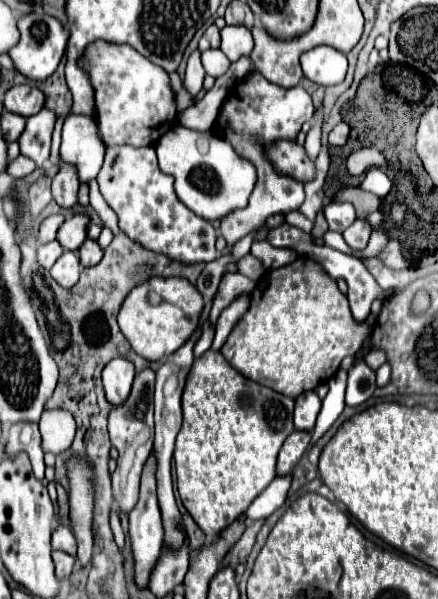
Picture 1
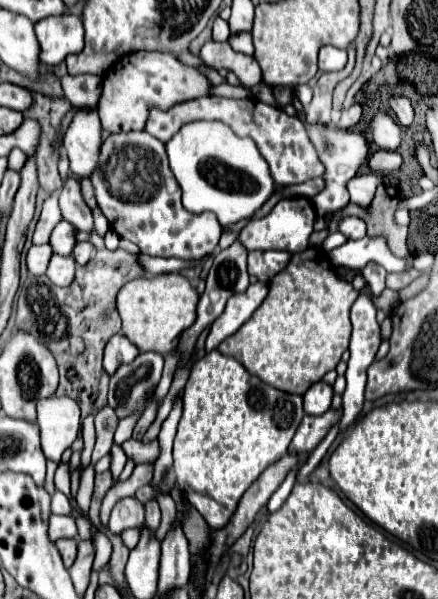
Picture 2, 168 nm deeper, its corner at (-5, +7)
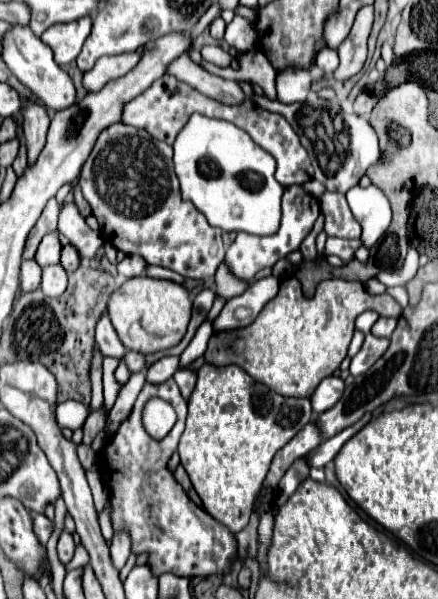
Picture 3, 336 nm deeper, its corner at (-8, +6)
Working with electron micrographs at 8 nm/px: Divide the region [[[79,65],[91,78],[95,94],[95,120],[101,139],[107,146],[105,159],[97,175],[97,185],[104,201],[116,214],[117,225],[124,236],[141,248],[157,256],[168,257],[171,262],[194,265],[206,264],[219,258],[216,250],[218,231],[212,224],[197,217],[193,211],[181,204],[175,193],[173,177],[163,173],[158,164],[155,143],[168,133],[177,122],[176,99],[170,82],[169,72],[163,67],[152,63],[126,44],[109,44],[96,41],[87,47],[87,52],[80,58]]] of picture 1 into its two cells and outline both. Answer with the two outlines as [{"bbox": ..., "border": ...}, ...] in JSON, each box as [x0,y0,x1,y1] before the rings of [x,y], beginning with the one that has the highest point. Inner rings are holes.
[{"bbox":[79,41,177,146],"border":[[[96,41],[87,47],[79,65],[91,78],[95,94],[95,120],[105,146],[153,145],[177,122],[176,99],[169,72],[126,44]]]},{"bbox":[97,146,219,264],"border":[[[107,146],[97,185],[103,200],[116,214],[120,231],[129,241],[179,264],[206,264],[219,258],[215,246],[218,231],[181,204],[175,193],[173,177],[159,168],[155,146]]]}]

